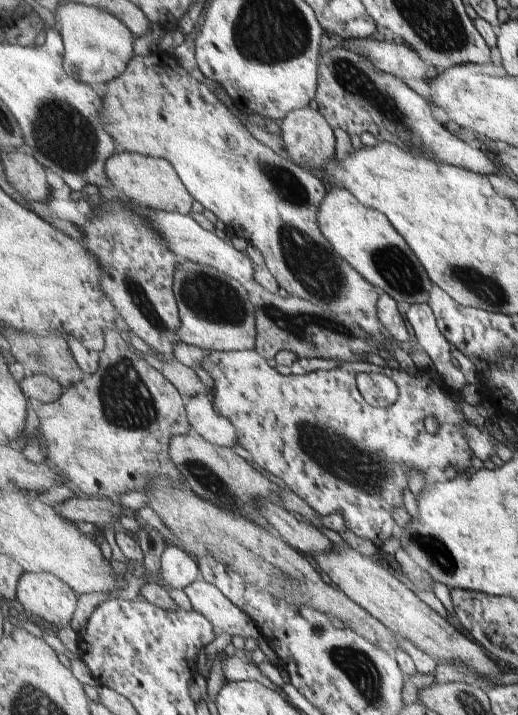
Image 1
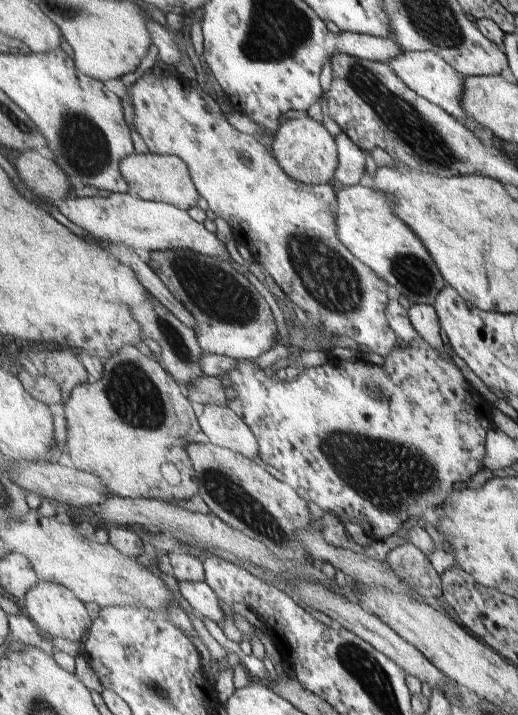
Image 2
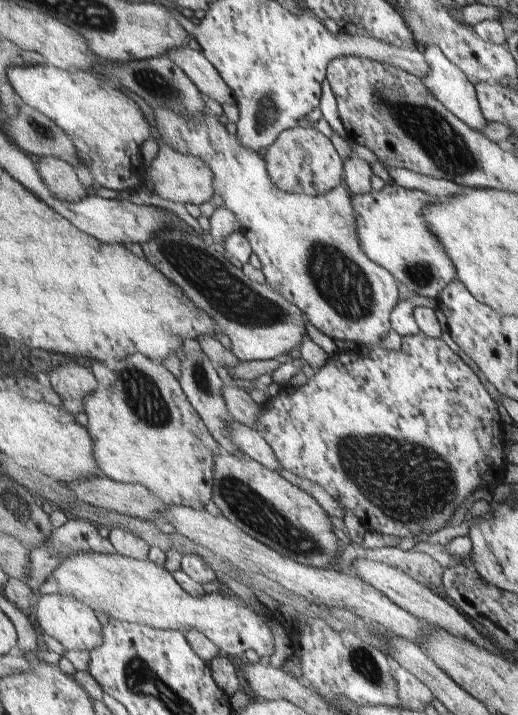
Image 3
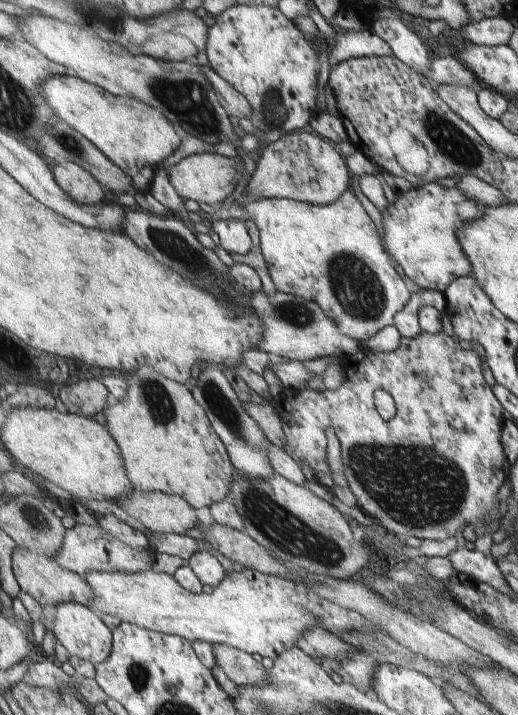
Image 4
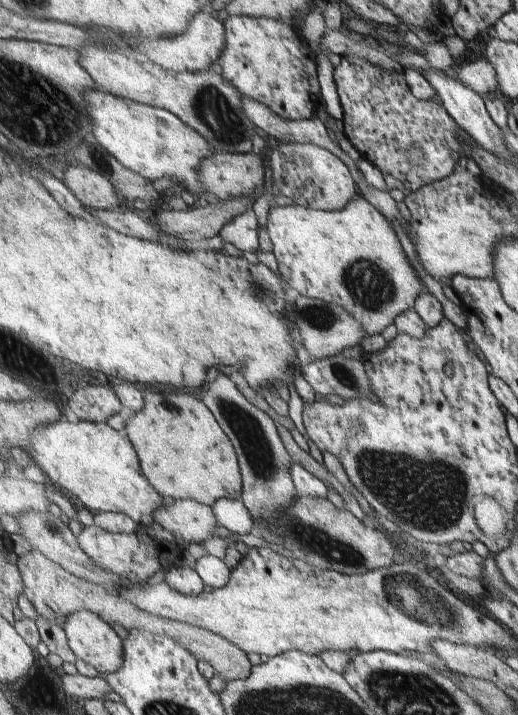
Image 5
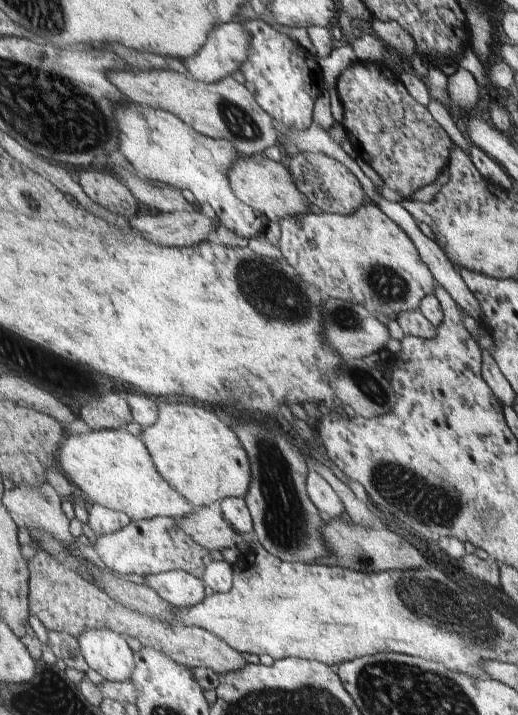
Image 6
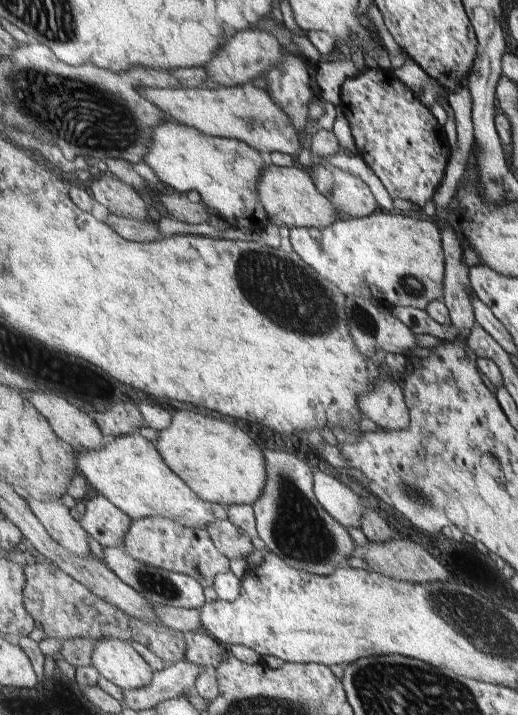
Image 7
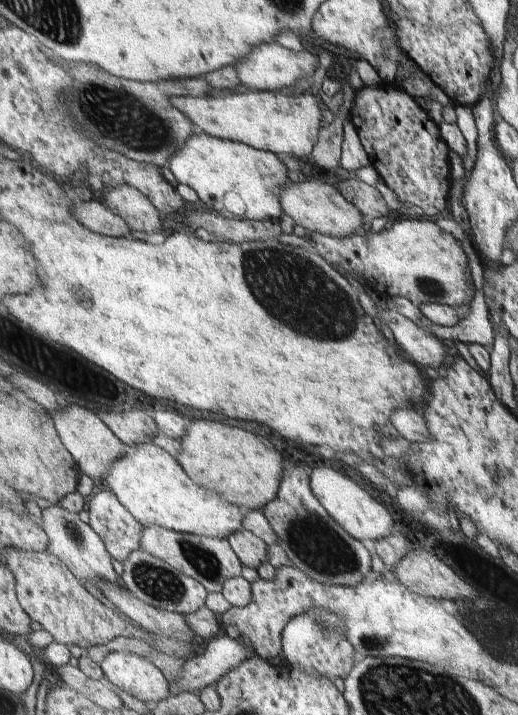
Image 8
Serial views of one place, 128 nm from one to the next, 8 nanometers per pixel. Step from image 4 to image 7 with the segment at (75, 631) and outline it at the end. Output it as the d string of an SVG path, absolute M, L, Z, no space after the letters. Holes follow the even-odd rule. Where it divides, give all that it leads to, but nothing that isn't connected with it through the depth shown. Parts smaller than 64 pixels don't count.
M118 638L94 642L93 662L100 674L121 689L148 687L155 671L130 641Z

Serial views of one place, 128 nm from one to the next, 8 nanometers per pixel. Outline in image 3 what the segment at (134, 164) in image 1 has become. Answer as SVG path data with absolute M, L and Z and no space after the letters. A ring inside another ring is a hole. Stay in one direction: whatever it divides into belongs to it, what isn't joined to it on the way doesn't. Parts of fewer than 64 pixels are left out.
M167 144L160 146L158 155L151 162L151 168L147 170L147 177L154 183L153 194L184 206L189 203L199 205L209 202L216 194L213 169L202 158L178 153Z

